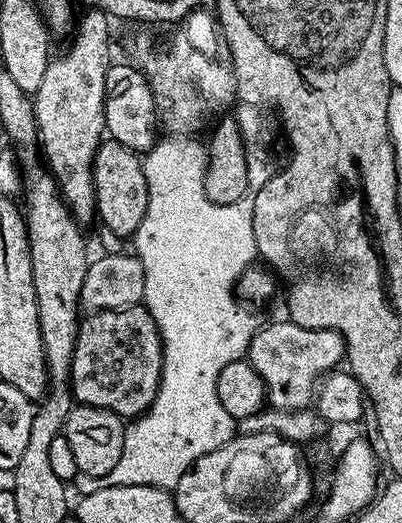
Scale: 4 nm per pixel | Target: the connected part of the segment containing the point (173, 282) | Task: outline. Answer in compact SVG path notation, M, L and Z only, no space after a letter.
M162 135L157 143L148 152L144 153L141 165L143 166L143 174L147 174L147 192L149 194L147 214L143 214L143 222L139 222L139 230L131 238L131 244L133 244L132 251L141 259L145 270L143 307L151 314L151 318L155 318L155 326L159 326L159 334L161 335L161 353L163 354L161 381L157 387L155 402L151 402L148 412L136 417L126 427L125 437L123 438L123 454L119 454L119 462L115 462L111 474L92 476L91 474L78 472L75 487L78 488L78 493L81 496L95 494L95 490L103 490L107 486L119 486L120 484L123 486L155 486L156 488L172 490L176 488L179 478L183 478L183 474L196 460L203 458L203 454L211 454L211 450L219 450L219 446L223 446L227 441L233 439L238 431L238 421L234 420L231 414L227 414L227 410L223 410L223 402L219 402L217 383L219 382L219 374L223 371L223 366L231 366L231 362L242 359L248 353L249 343L255 338L259 327L256 314L248 312L248 310L253 310L246 307L235 295L237 281L241 279L241 275L245 273L246 268L258 259L255 236L252 234L253 205L245 198L238 201L237 204L213 205L204 192L204 178L208 164L209 154L206 145L204 143L201 145L197 138L188 136Z

